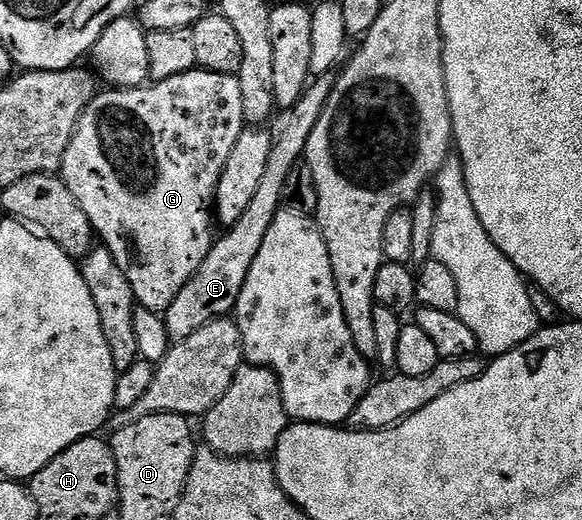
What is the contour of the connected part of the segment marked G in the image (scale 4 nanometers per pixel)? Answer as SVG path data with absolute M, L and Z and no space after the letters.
M197 68L182 72L178 76L170 76L161 82L153 81L151 84L128 89L108 88L104 91L97 93L80 117L80 123L76 125L74 136L66 148L66 156L64 163L60 165L59 173L70 188L74 200L78 200L82 212L86 212L99 241L112 253L114 260L118 260L118 268L126 272L126 280L130 280L130 288L134 288L137 303L143 309L163 312L168 309L174 296L182 292L186 280L190 280L190 276L198 272L202 260L206 260L214 241L212 226L214 227L214 203L218 180L226 168L226 160L230 160L230 152L234 152L234 144L238 144L238 136L246 128L240 80L236 74L219 74L213 70Z

